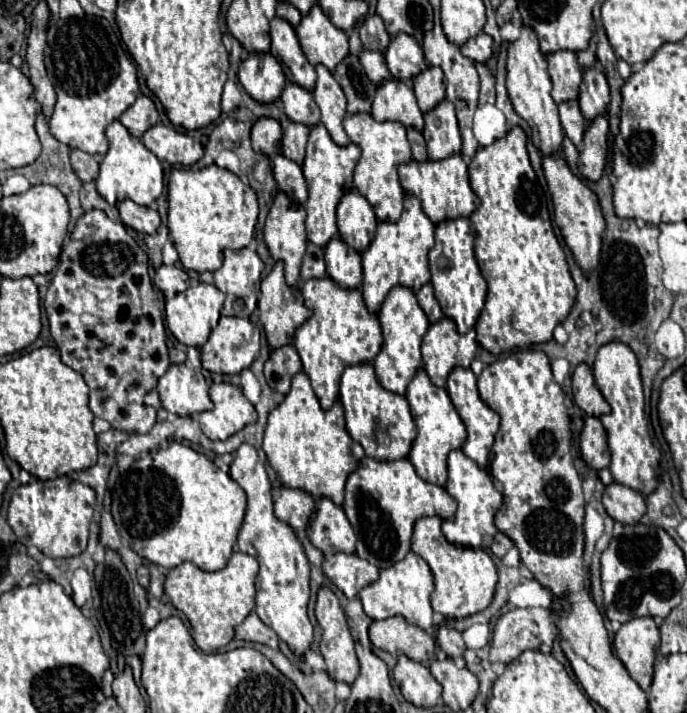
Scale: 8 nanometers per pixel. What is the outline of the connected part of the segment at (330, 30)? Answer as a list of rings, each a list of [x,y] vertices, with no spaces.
[[[318,4],[308,12],[308,16],[302,18],[302,22],[296,28],[296,36],[312,66],[322,64],[330,72],[334,72],[334,64],[342,62],[342,58],[346,58],[348,54],[346,32],[336,28],[324,16]]]

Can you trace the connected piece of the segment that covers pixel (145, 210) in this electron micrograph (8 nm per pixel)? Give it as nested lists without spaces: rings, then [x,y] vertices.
[[[122,200],[118,204],[118,210],[120,210],[120,220],[142,234],[154,234],[156,228],[160,226],[158,212],[148,206],[138,206],[132,200]]]

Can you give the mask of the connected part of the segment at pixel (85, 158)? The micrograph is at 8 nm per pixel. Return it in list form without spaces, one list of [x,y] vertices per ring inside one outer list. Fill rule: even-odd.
[[[70,150],[70,164],[76,172],[76,176],[82,182],[92,182],[98,176],[98,162],[92,154],[86,154],[82,150]]]

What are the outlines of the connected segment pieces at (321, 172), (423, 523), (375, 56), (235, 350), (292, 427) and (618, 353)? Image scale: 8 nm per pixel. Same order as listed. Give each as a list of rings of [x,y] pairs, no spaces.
[[[322,124],[314,126],[310,130],[310,138],[308,138],[308,148],[306,148],[306,160],[302,164],[302,172],[308,184],[308,202],[306,202],[306,232],[308,232],[308,240],[314,242],[316,246],[326,246],[332,238],[338,236],[338,228],[336,228],[336,206],[340,202],[340,198],[344,196],[344,192],[348,192],[352,188],[352,172],[358,164],[360,158],[360,148],[356,144],[350,144],[346,148],[334,144],[334,140],[330,138],[330,134],[326,132],[326,128]]]
[[[438,516],[420,518],[414,526],[412,536],[412,552],[426,560],[434,576],[434,592],[432,592],[432,608],[448,620],[466,618],[478,614],[490,606],[498,582],[498,572],[492,558],[478,548],[460,548],[448,544],[442,534],[442,520]]]
[[[364,50],[360,54],[360,62],[366,70],[366,76],[370,78],[370,82],[374,86],[380,86],[382,82],[386,82],[386,78],[390,78],[390,72],[388,72],[388,66],[384,62],[384,54],[380,52],[370,52],[370,50]]]
[[[222,316],[208,342],[200,348],[202,366],[216,374],[240,374],[258,358],[254,326],[248,318]]]
[[[304,372],[294,376],[292,390],[284,396],[282,404],[270,412],[262,450],[286,488],[304,490],[312,498],[330,498],[338,506],[344,498],[346,478],[364,458],[362,446],[356,444],[346,432],[342,404],[336,402],[324,412]]]
[[[610,342],[602,346],[594,362],[594,380],[602,396],[612,408],[612,412],[608,416],[602,416],[600,422],[606,428],[606,436],[608,436],[608,448],[612,454],[610,472],[614,476],[614,482],[624,484],[640,492],[642,496],[648,496],[658,486],[660,452],[654,448],[650,434],[648,434],[640,366],[638,366],[634,352],[626,344],[620,344],[620,342]]]

